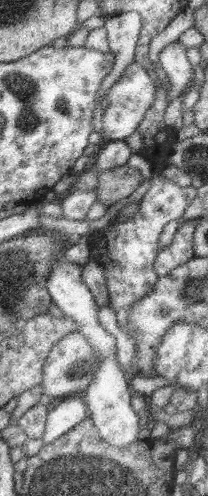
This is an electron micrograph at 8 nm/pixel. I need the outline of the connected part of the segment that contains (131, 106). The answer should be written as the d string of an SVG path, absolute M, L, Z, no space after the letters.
M136 60L130 63L118 82L108 90L108 96L104 99L102 134L110 141L126 140L128 136L132 136L139 130L140 123L152 108L152 98L155 98L158 88L159 85L150 68L144 67Z

